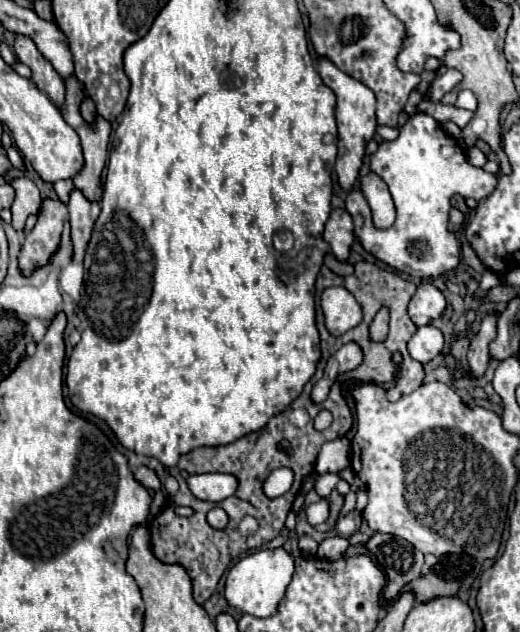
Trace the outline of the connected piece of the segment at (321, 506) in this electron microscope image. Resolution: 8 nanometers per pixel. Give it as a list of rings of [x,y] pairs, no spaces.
[[[319,500],[315,504],[305,506],[305,518],[311,526],[317,526],[317,524],[325,522],[327,516],[329,516],[329,504],[325,500]]]

